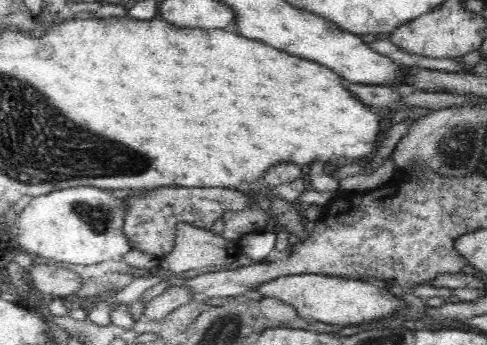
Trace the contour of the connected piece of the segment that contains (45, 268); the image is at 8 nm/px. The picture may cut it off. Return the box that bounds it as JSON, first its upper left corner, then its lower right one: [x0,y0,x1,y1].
[27,265,84,299]

